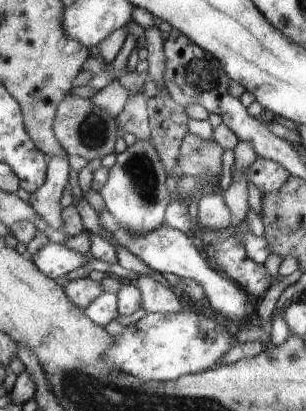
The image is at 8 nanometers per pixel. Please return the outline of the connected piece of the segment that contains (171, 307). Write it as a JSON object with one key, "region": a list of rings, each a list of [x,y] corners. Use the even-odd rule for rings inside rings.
{"region":[[[140,275],[133,284],[142,296],[142,307],[146,312],[183,313],[183,296],[176,291],[167,289],[159,281],[149,275]]]}

